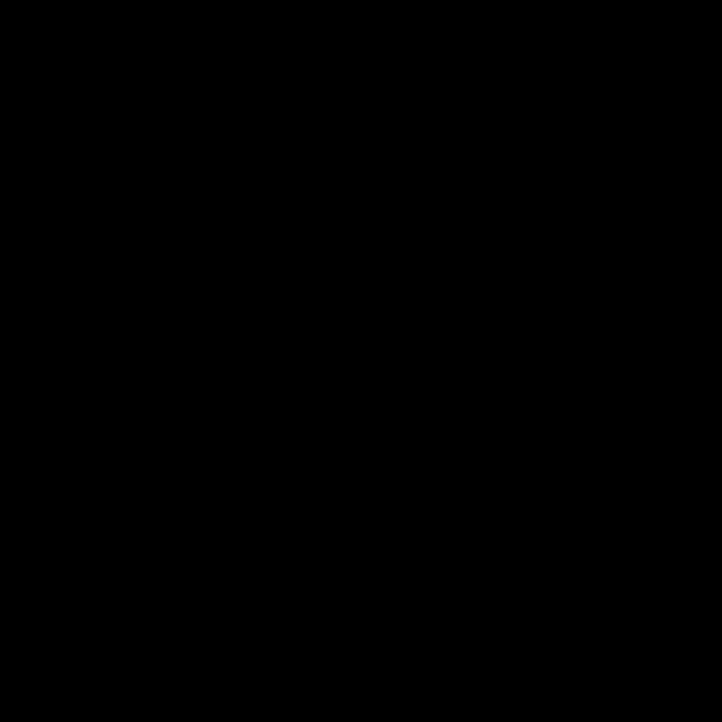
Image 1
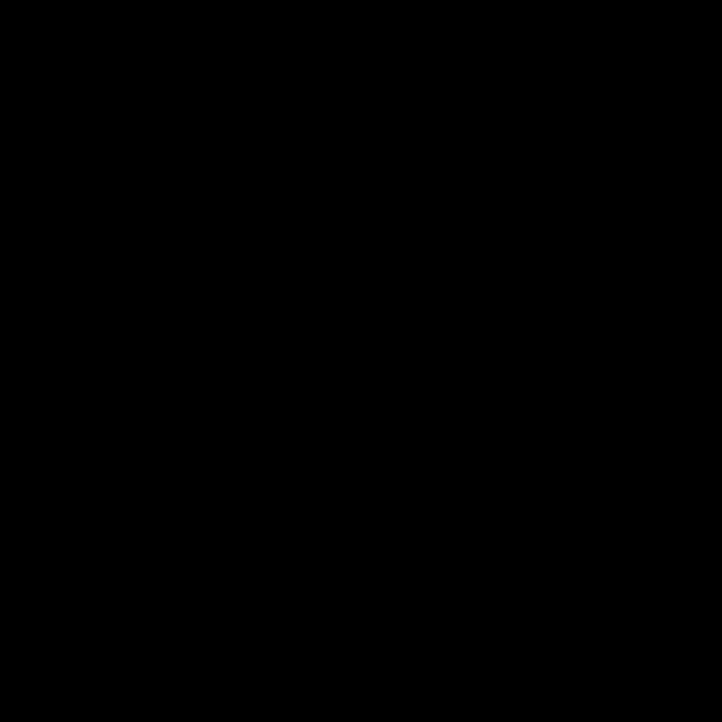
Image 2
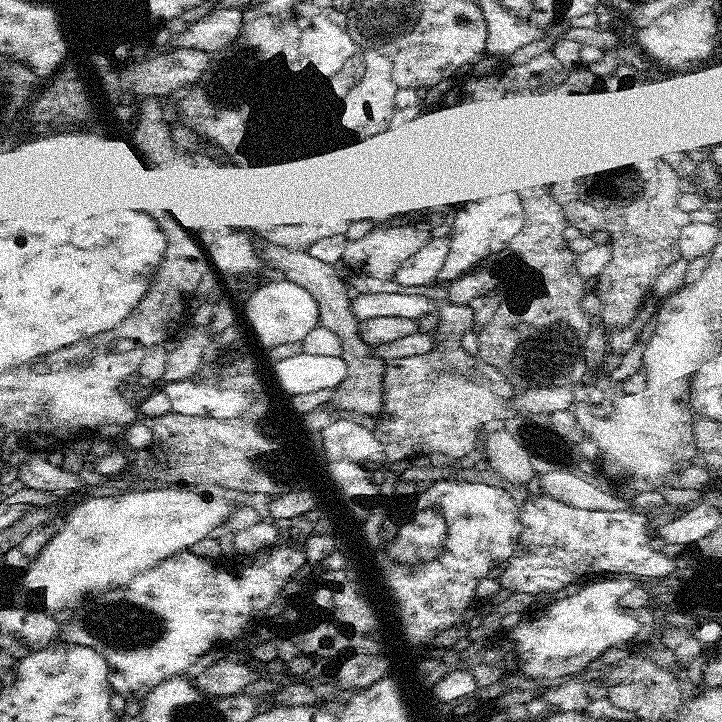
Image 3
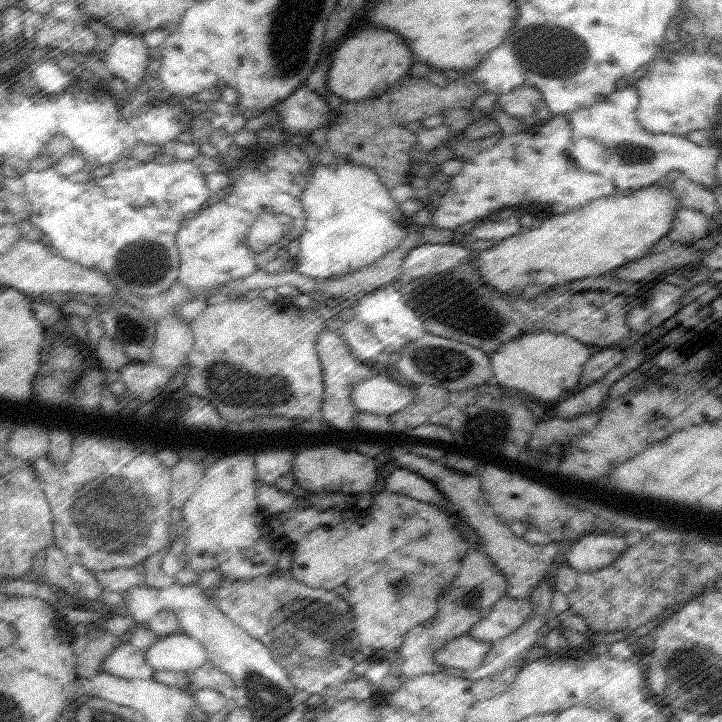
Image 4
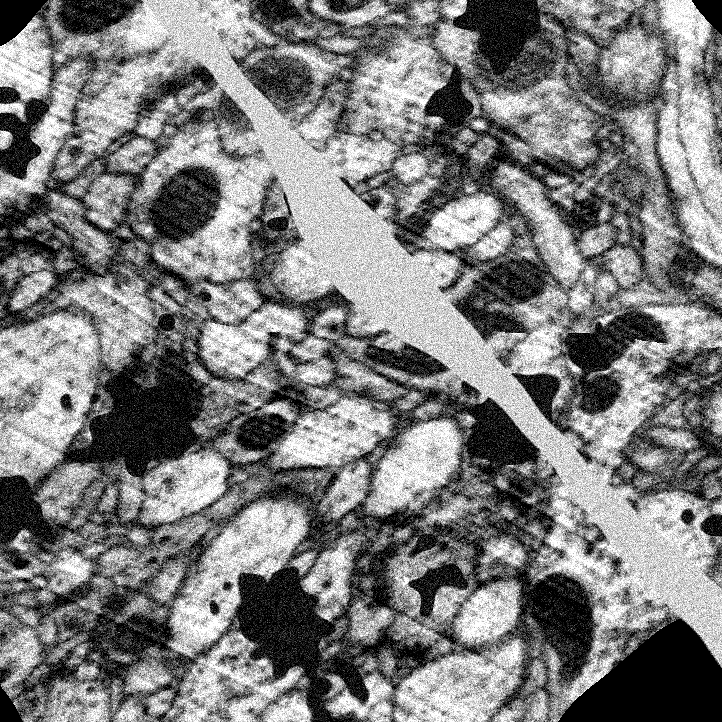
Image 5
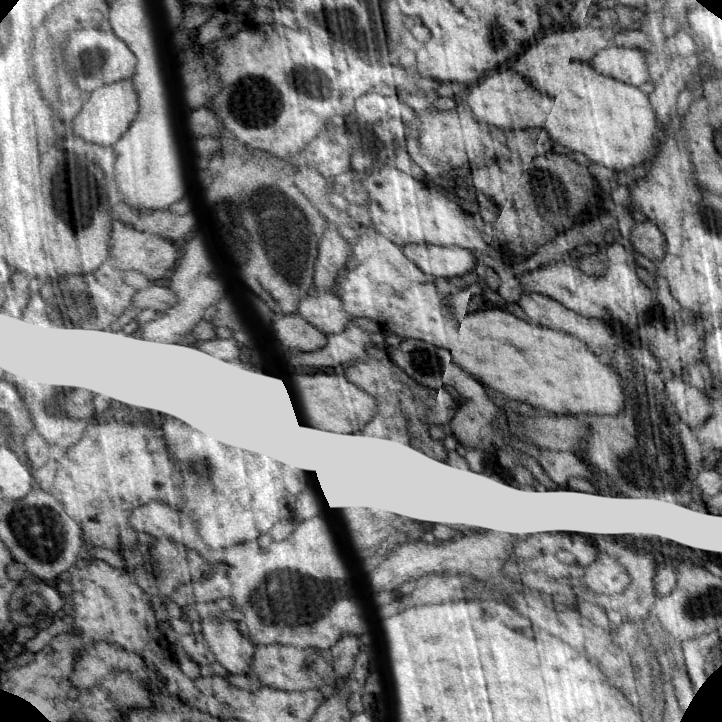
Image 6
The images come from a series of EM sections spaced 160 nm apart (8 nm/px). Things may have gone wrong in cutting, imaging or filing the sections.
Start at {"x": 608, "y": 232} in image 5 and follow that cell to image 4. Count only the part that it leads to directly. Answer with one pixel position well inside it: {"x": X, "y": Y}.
{"x": 143, "y": 378}

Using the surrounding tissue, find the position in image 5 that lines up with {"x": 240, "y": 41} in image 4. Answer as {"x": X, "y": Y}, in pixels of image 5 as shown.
{"x": 602, "y": 589}

